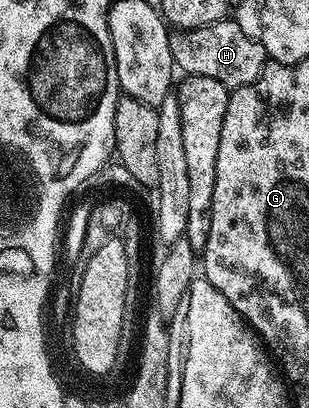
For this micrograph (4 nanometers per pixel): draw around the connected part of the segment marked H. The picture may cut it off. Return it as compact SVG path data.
M225 18L200 28L176 30L170 35L170 54L173 65L188 76L214 78L229 90L252 84L264 73L264 48L238 26L235 19Z

